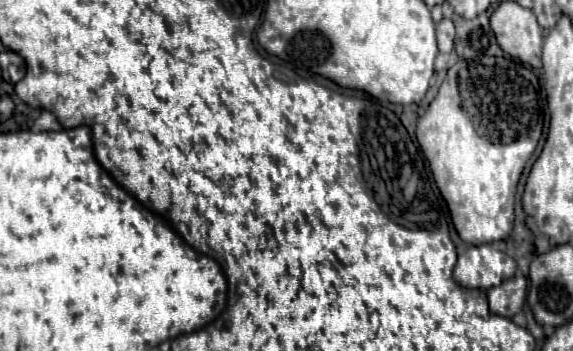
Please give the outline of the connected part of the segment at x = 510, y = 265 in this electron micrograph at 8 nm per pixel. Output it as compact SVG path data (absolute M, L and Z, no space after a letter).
M492 245L468 247L458 255L454 267L454 279L468 289L488 291L494 285L510 279L516 271L516 263L506 253L500 253Z

